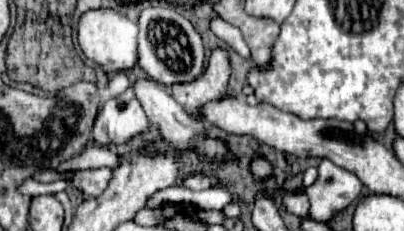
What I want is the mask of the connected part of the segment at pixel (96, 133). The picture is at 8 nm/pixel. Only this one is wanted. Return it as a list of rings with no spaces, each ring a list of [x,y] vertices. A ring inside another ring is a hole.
[[[133,88],[105,102],[93,126],[93,138],[99,144],[125,144],[143,132],[149,132],[149,122]]]

